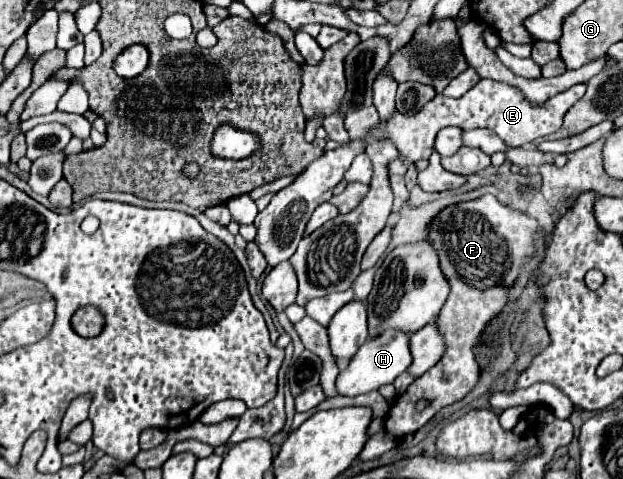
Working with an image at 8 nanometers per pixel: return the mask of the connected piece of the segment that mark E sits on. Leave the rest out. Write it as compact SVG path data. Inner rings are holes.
M482 79L466 95L462 95L458 99L436 95L422 111L418 111L414 115L402 115L396 111L394 117L388 123L380 123L372 131L372 135L380 137L380 139L382 137L390 139L390 143L394 143L398 151L402 151L402 155L406 157L408 163L414 163L418 159L428 159L434 151L434 139L436 139L438 131L448 125L460 127L464 131L480 129L480 127L492 129L510 147L522 147L540 137L556 133L562 127L562 119L564 119L566 111L584 95L584 91L586 91L586 85L574 85L568 91L554 95L554 99L548 99L546 103L536 105L536 103L530 103L526 99L526 95L522 95L522 91L514 85L498 83L492 79Z

